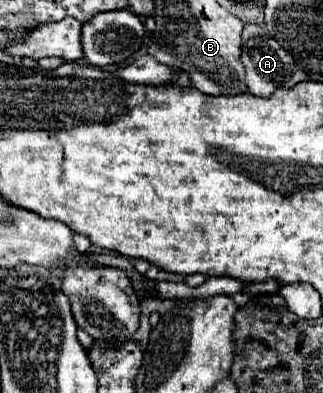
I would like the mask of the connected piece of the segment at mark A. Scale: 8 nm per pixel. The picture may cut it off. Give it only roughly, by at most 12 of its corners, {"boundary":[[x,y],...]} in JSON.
{"boundary":[[245,24],[241,60],[255,96],[307,74],[265,28]]}

